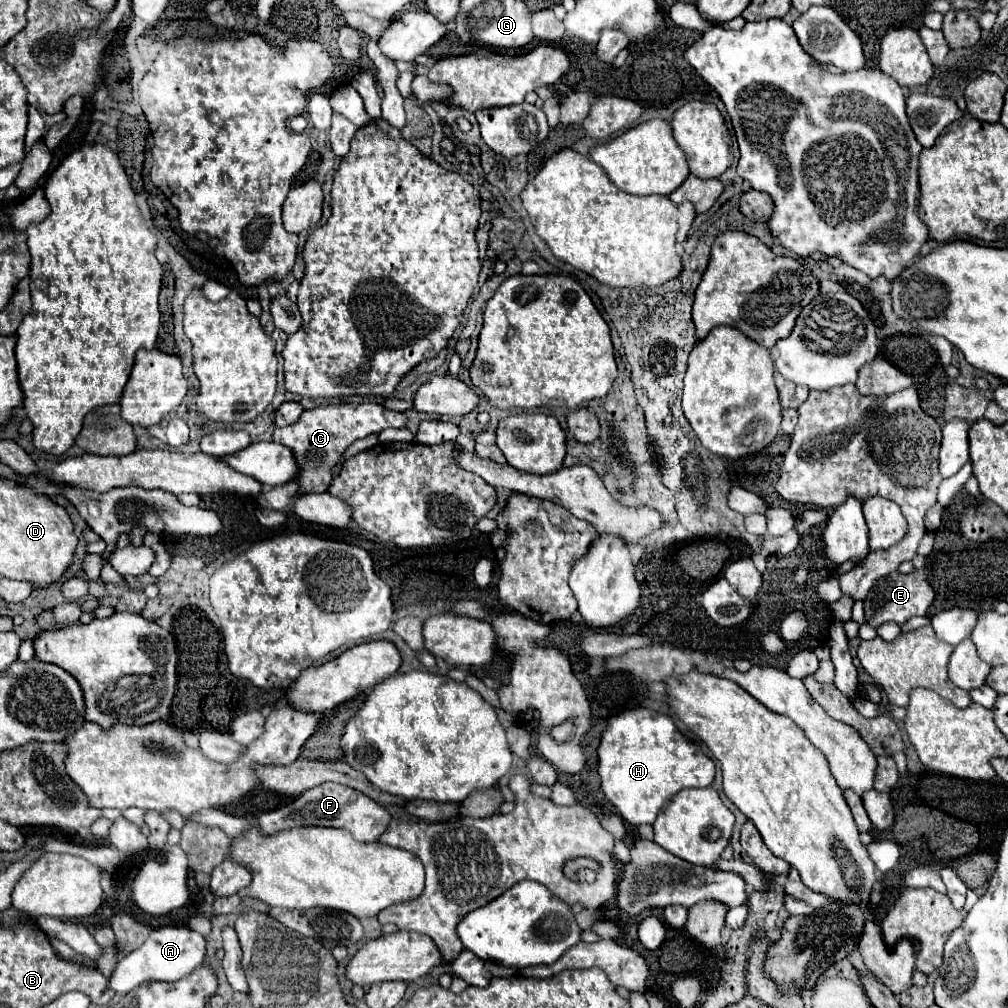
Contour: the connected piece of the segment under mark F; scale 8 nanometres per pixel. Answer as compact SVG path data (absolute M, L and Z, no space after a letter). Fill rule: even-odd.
M324 783L324 785L318 785L318 787L312 787L310 791L300 795L290 805L284 805L284 807L274 809L274 811L266 811L258 817L258 825L264 833L276 833L280 829L302 827L302 825L344 827L360 843L376 841L384 833L388 823L390 823L390 813L382 805L378 805L376 801L372 801L370 797L366 797L360 791L356 791L352 787L346 787L346 785L338 785L338 783Z

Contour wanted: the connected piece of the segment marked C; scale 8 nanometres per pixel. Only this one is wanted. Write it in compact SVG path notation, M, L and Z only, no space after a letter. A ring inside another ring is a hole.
M372 401L318 405L314 409L304 411L294 425L276 427L272 433L272 439L276 443L290 447L294 453L298 453L298 465L302 467L302 479L296 479L296 481L300 483L300 493L324 493L332 481L330 469L336 465L344 449L352 445L354 441L364 439L372 433L380 433L388 427L394 427L394 429L408 427L406 413L390 411L382 407L380 403L372 403Z

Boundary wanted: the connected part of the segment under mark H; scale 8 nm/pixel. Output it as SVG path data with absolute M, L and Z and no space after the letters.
M635 707L627 709L620 715L614 715L608 721L606 731L602 733L598 745L598 775L606 799L618 809L620 817L630 825L644 825L644 823L654 823L664 803L670 801L670 797L676 795L680 789L708 787L714 781L714 761L706 757L698 745L694 745L684 737L668 715L644 707Z

